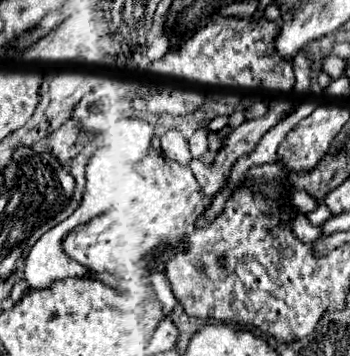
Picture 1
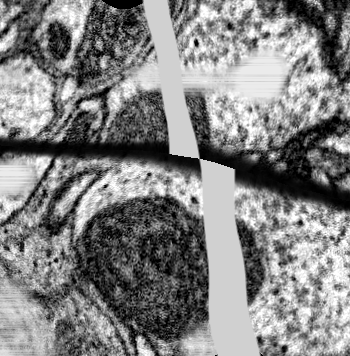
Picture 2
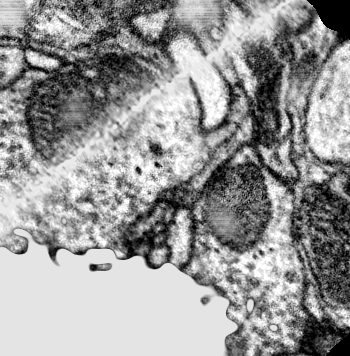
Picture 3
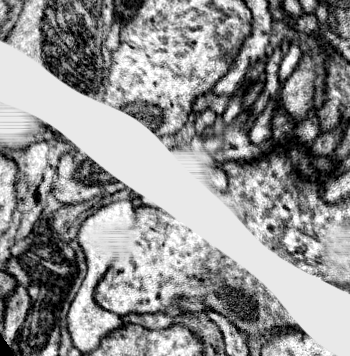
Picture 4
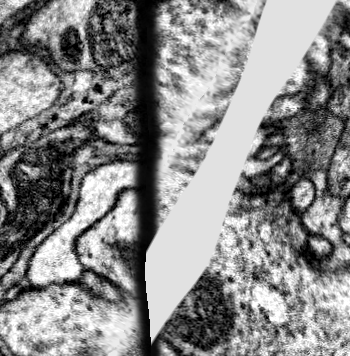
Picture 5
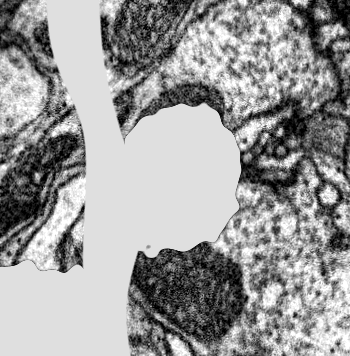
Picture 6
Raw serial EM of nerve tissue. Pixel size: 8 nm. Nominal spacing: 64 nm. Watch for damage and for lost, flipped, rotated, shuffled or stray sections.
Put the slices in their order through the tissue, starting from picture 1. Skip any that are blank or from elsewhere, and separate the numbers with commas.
1, 4, 5, 6, 3, 2

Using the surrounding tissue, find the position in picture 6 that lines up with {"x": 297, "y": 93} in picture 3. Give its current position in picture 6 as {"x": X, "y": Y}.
{"x": 24, "y": 140}

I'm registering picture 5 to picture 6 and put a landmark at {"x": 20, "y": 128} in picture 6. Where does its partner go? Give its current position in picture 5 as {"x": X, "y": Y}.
{"x": 28, "y": 118}

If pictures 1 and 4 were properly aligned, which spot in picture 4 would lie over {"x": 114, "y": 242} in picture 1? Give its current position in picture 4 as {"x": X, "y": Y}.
{"x": 131, "y": 279}

